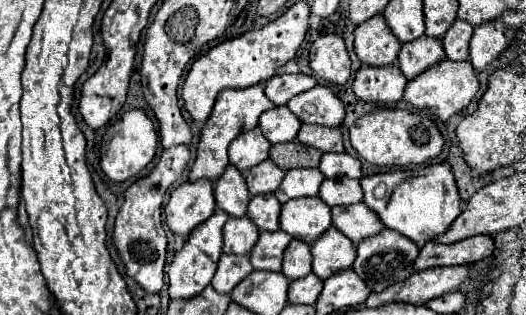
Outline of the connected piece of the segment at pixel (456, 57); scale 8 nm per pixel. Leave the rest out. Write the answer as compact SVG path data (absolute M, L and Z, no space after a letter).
M457 19L455 25L451 25L451 31L443 37L443 47L447 53L447 59L451 61L467 61L469 59L469 43L471 43L473 27L467 21Z

